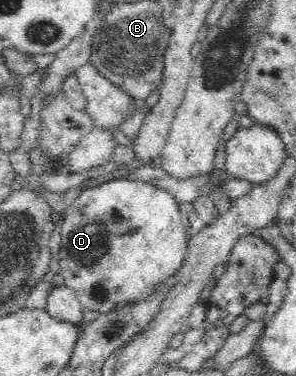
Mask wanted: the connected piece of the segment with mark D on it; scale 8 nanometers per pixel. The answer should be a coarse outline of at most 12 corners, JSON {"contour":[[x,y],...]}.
{"contour":[[119,178],[62,214],[84,310],[156,300],[188,253],[167,190]]}

